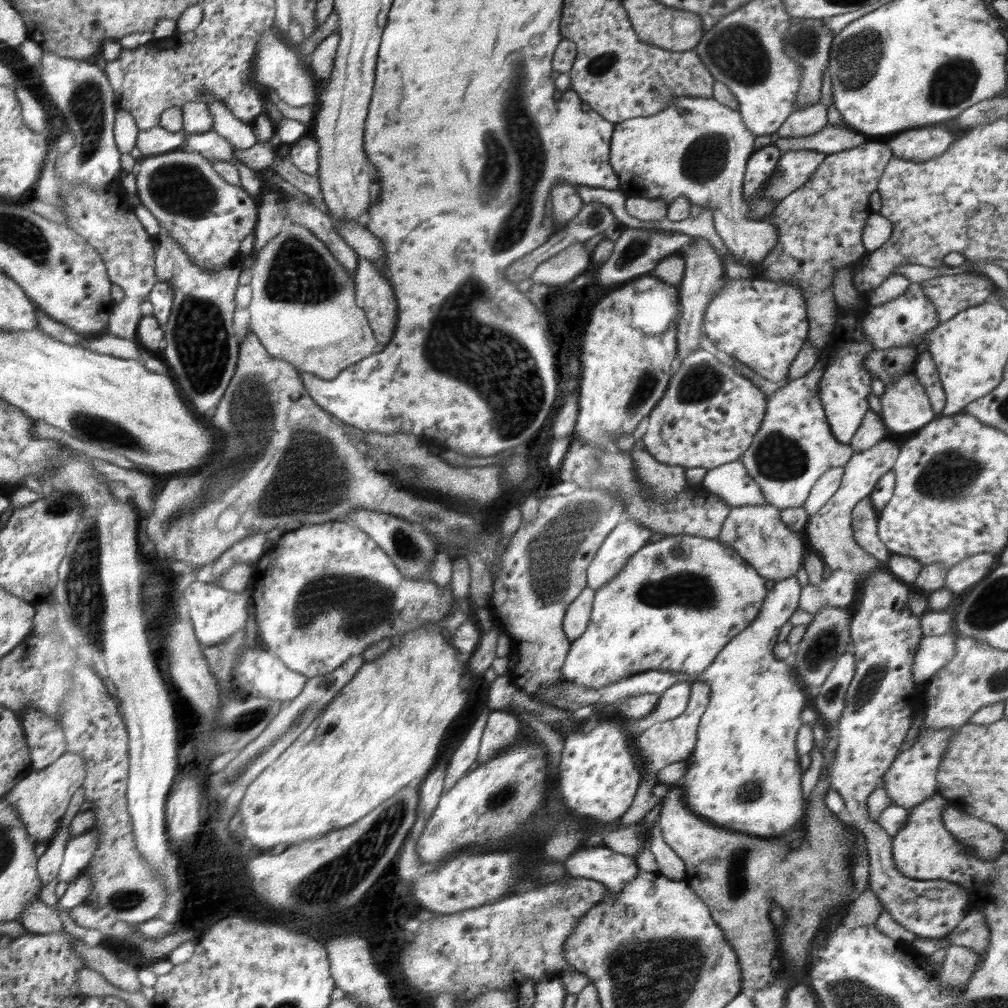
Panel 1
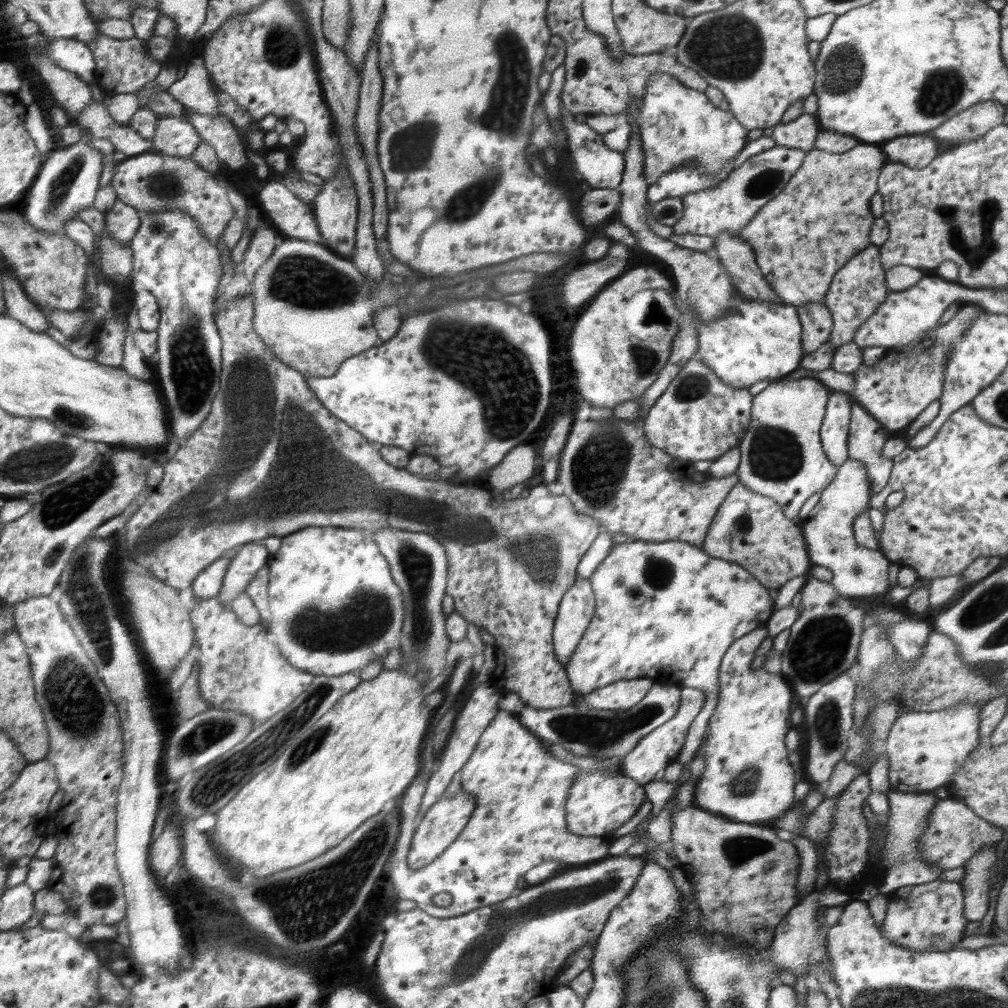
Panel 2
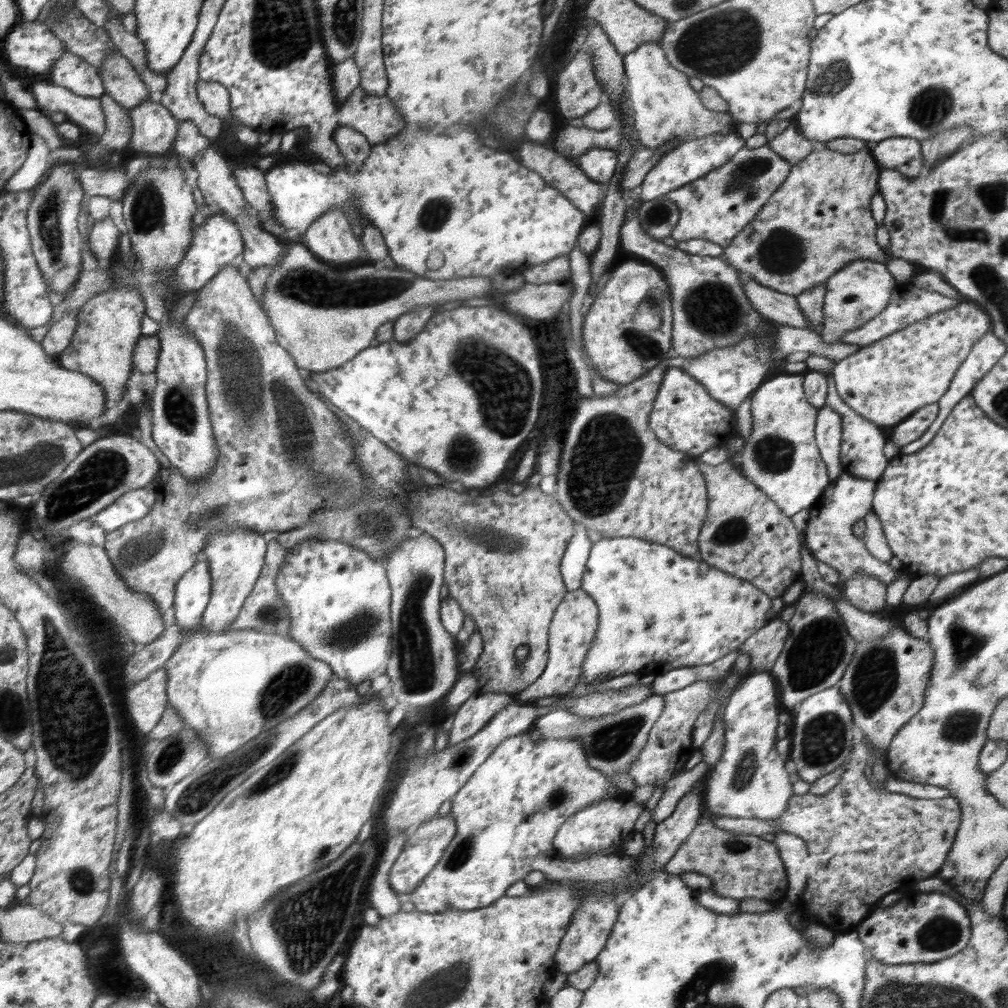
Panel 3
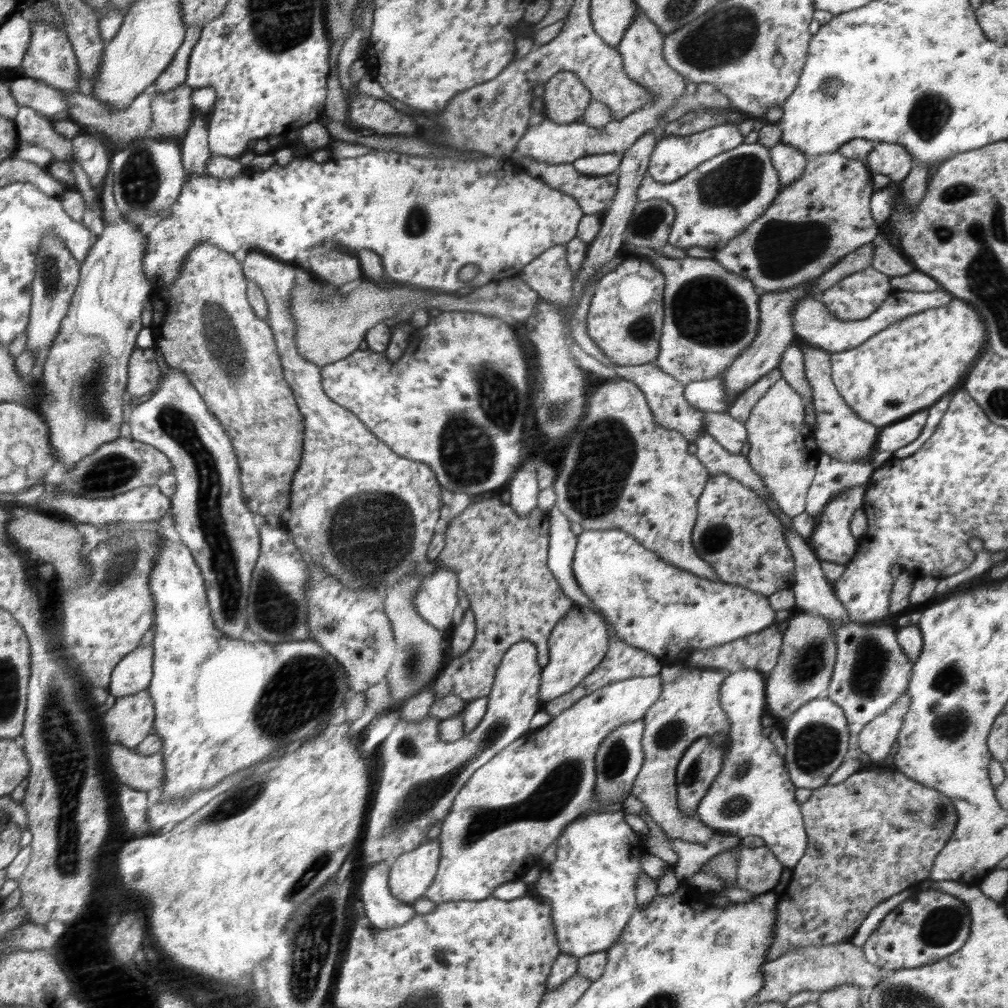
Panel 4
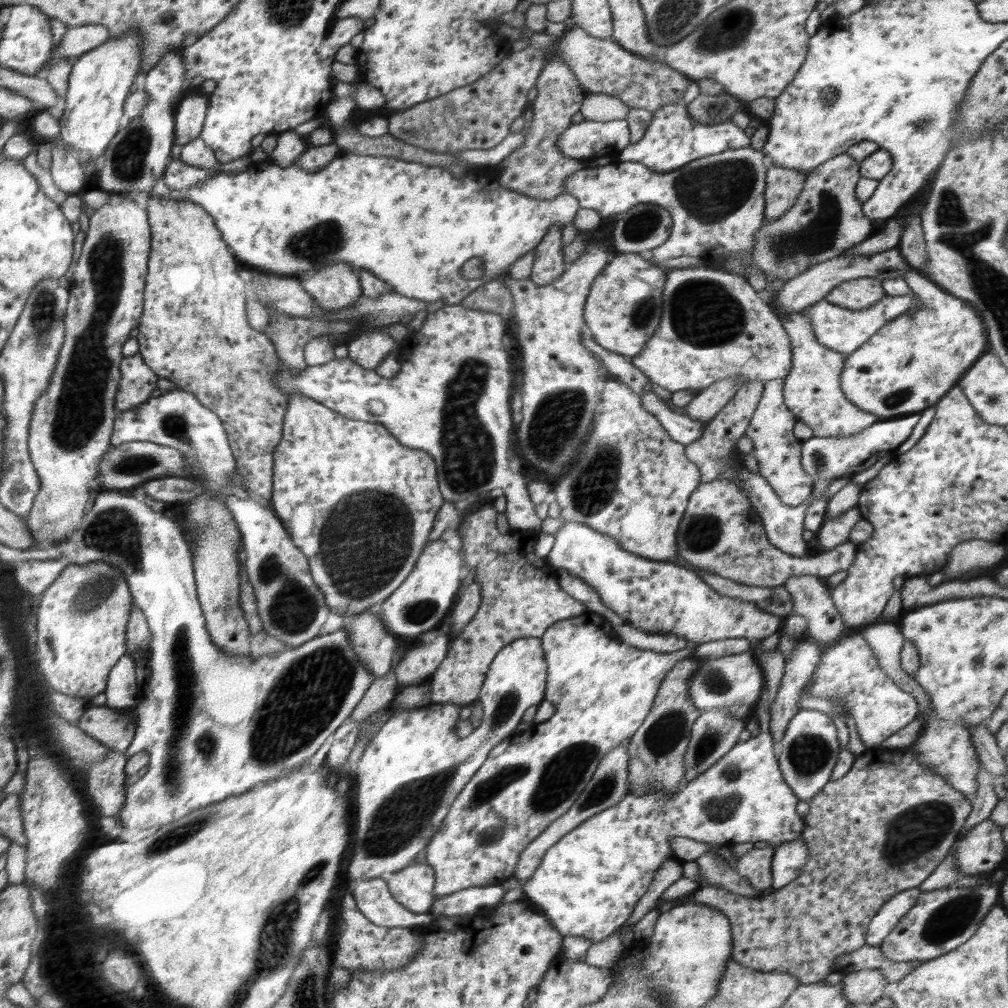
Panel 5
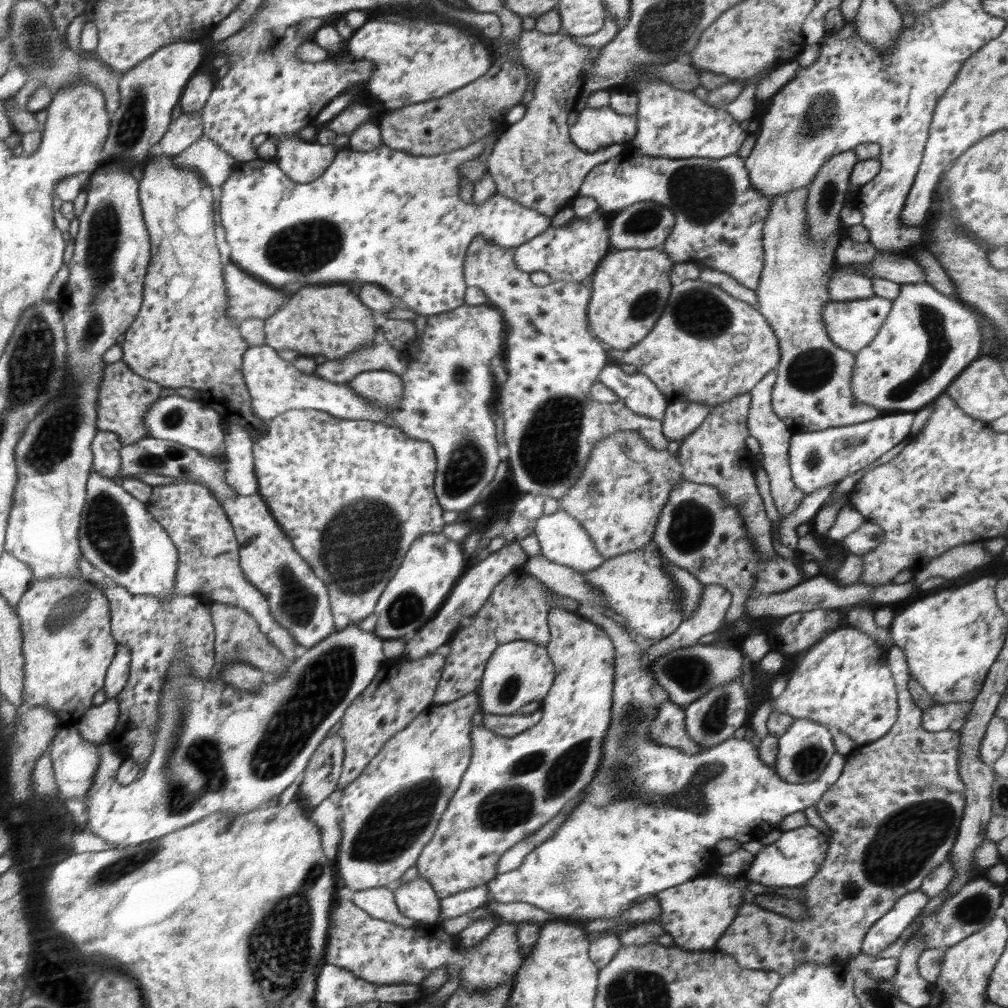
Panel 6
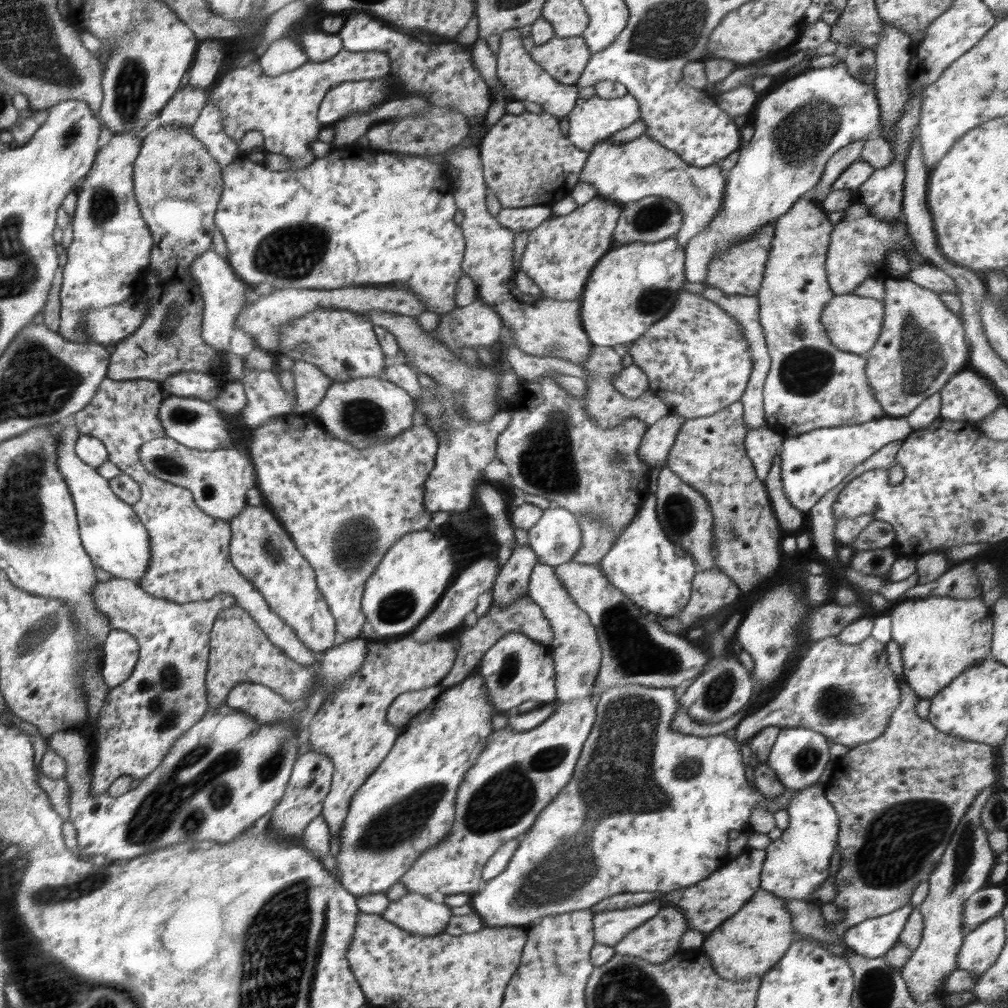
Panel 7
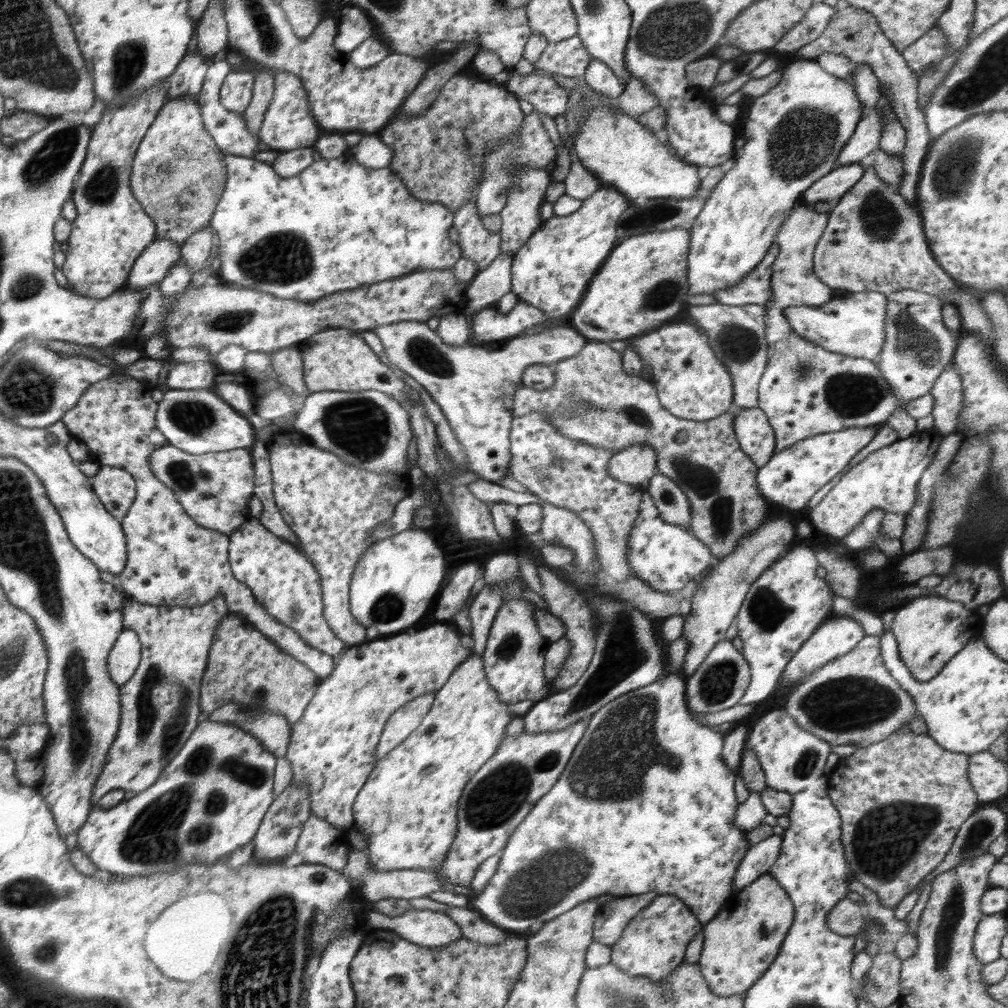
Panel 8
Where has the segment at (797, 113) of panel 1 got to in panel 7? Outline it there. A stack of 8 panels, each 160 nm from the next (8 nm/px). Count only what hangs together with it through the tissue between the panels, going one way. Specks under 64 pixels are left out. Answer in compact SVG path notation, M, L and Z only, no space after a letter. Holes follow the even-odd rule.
M805 196L780 216L774 223L775 233L761 289L755 296L760 304L759 322L771 359L771 369L764 384L763 409L768 428L776 431L783 439L819 428L862 424L886 416L866 380L865 355L851 354L836 348L828 339L826 329L820 321L824 307L835 295L829 287L825 271L826 251L833 229L827 215L810 196Z

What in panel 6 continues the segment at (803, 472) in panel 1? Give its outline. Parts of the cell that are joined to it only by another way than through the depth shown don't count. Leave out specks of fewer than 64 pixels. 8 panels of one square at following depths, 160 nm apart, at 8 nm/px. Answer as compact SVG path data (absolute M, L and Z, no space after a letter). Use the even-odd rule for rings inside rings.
M776 370L768 372L763 380L750 392L751 403L747 416L747 427L749 435L758 440L760 444L760 453L764 470L767 472L770 480L770 494L775 502L776 508L780 514L792 514L803 502L804 492L792 482L791 470L789 467L790 457L790 437L793 435L771 410L771 393L776 384Z

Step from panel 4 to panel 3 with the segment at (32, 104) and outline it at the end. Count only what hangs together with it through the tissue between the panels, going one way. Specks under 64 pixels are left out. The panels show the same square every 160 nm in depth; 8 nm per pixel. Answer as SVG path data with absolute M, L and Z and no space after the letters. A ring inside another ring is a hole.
M49 81L27 86L34 95L38 109L48 116L62 112L68 120L86 128L99 137L106 130L104 111L99 97L78 96L67 88Z

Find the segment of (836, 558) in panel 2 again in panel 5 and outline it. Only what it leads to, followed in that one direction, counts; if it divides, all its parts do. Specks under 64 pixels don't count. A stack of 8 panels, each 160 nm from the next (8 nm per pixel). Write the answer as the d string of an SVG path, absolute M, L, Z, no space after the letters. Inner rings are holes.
M854 507L840 516L827 518L816 532L824 551L836 548L839 544L848 541L852 527L862 519L860 511Z

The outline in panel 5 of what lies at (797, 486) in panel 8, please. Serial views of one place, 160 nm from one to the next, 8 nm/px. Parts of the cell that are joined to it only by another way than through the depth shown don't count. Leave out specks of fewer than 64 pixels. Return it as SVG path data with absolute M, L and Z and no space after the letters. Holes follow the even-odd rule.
M912 413L889 419L878 419L871 427L857 432L856 435L812 436L802 444L801 467L813 480L818 480L819 478L826 480L827 478L839 478L845 475L858 474L870 468L888 452L895 453L898 446L907 439L909 434L912 434L913 426L916 426L919 418L919 413Z

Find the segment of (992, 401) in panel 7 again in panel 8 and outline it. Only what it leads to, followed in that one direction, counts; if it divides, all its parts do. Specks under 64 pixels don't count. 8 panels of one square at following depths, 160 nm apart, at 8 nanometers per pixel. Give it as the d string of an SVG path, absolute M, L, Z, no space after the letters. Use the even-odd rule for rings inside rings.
M952 367L945 368L930 394L934 399L932 407L933 427L940 434L949 435L955 432L957 416L963 407L964 385L958 372Z

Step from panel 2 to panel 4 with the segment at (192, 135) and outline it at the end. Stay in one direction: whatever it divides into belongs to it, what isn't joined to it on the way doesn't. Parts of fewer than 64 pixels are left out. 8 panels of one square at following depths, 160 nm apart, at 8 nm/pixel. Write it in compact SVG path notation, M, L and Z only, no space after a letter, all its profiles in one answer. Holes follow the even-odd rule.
M148 88L148 92L143 91L132 104L128 105L128 108L122 111L114 111L114 109L110 109L110 106L107 106L103 100L97 100L94 96L85 95L80 92L68 93L64 90L60 91L63 91L63 95L67 100L68 118L72 121L76 121L80 125L96 128L99 131L99 134L104 134L107 137L119 138L122 140L123 144L142 140L142 138L148 139L149 126L153 119L150 105L152 97L155 95L150 88Z

